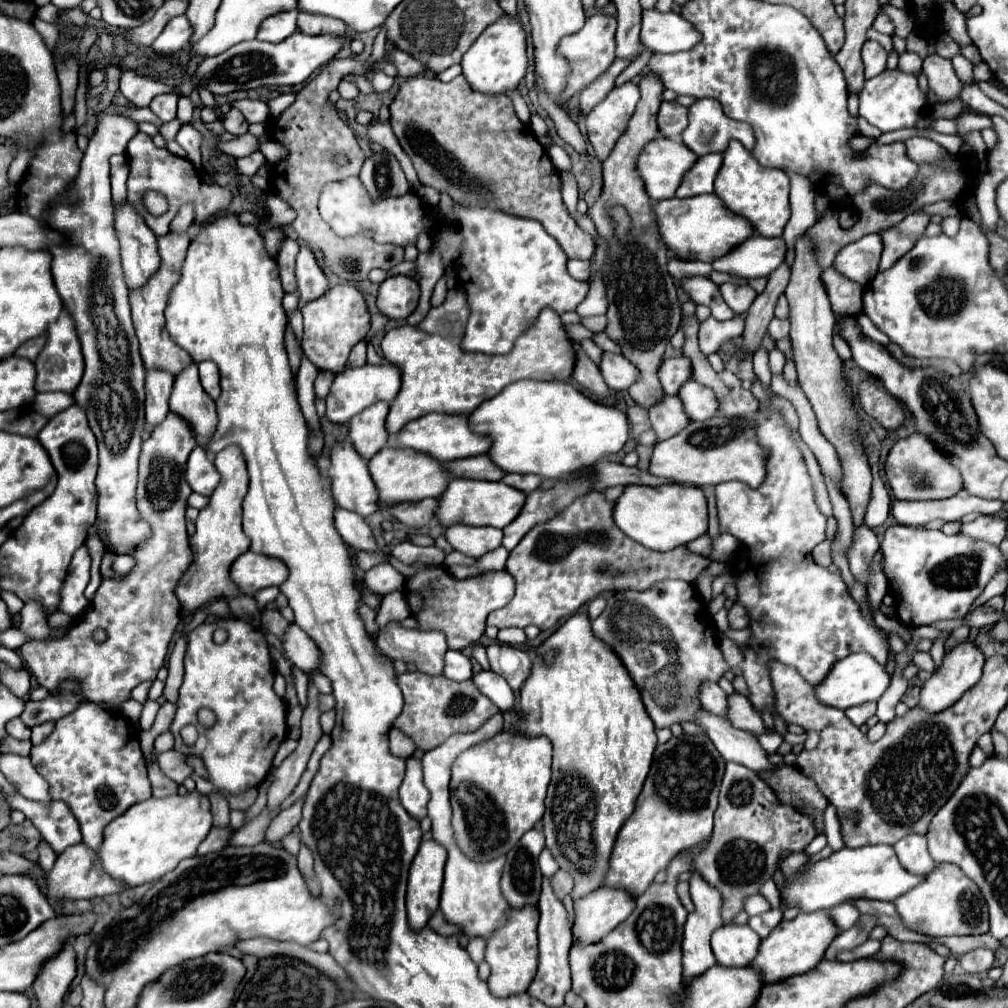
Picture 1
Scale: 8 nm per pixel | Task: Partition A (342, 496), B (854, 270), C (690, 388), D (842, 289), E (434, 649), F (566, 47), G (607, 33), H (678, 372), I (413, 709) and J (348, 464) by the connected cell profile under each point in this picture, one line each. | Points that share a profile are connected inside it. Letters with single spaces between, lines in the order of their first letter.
A J
B
C
D
E
F G
H
I

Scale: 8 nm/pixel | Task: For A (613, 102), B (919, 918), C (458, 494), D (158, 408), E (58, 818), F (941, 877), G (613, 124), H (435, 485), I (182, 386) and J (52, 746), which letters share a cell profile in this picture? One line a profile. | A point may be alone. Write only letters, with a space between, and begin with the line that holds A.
A G
B F
C
D
E
H
I
J

